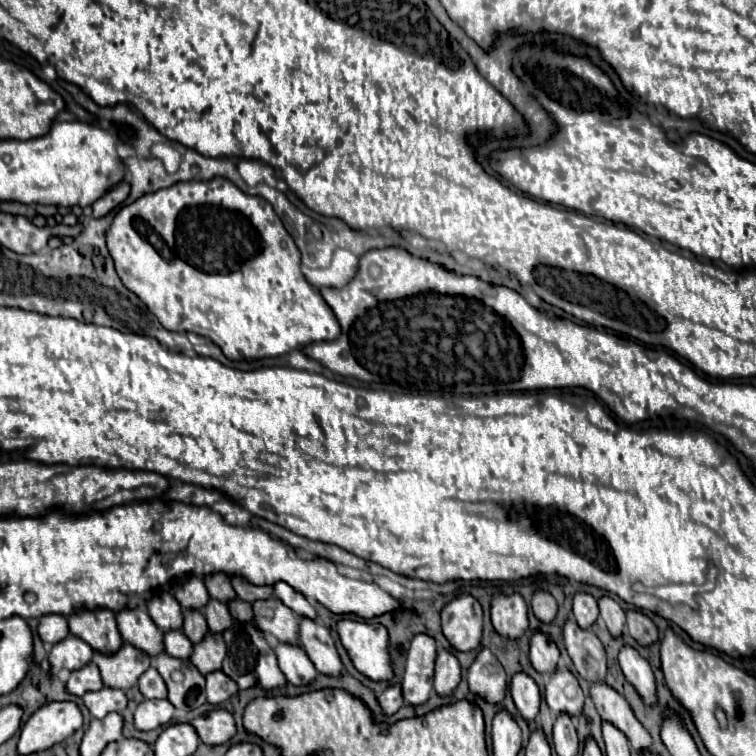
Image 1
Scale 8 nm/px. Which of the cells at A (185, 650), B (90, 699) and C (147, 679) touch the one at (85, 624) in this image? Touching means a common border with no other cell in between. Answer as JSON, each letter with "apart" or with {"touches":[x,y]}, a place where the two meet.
{"A":"apart","B":"apart","C":"apart"}

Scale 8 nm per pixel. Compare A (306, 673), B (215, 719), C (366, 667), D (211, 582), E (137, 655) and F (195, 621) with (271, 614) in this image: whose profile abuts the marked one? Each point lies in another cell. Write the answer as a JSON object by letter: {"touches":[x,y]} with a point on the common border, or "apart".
{"A":{"touches":[288,642]},"B":"apart","C":"apart","D":"apart","E":"apart","F":"apart"}

